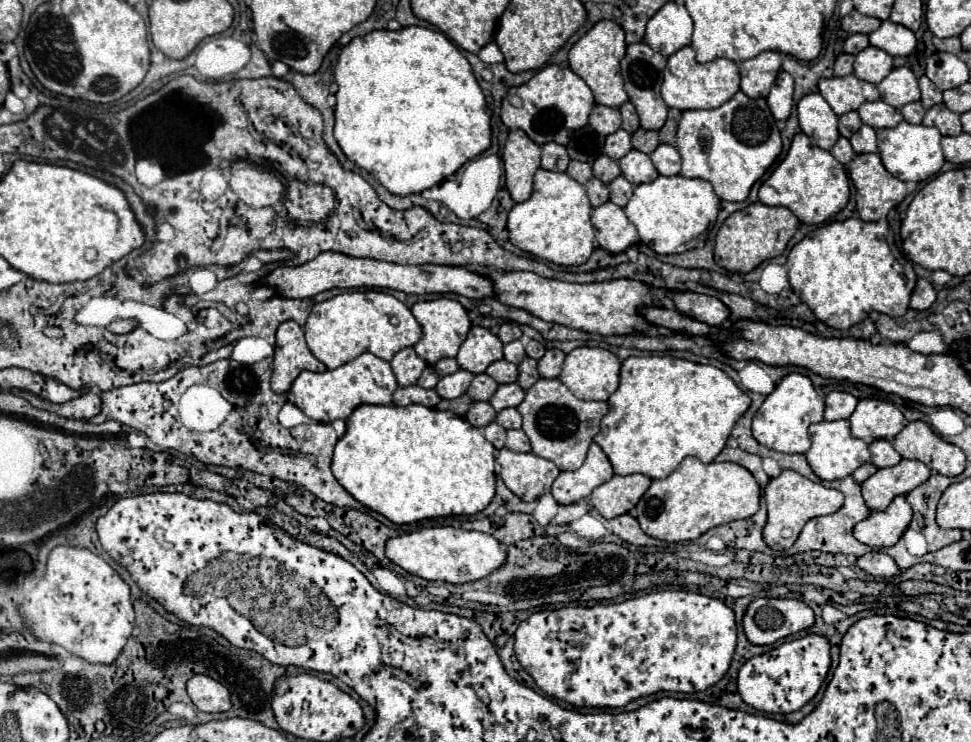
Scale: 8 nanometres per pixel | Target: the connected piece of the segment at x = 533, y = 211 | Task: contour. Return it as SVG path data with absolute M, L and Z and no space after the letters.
M539 168L535 172L533 194L529 200L515 204L509 212L509 240L547 262L561 264L561 266L577 266L585 264L595 250L595 230L589 222L593 206L587 200L585 188L561 172L549 172Z

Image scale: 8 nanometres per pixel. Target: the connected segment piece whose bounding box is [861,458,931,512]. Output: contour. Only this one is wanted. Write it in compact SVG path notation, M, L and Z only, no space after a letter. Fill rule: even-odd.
M901 460L897 466L879 468L863 482L863 498L869 510L885 510L895 496L907 494L927 482L931 470L919 460Z

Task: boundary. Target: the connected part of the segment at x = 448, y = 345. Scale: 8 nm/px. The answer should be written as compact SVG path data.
M449 298L417 302L411 310L413 310L413 316L417 318L417 322L423 328L423 336L415 344L415 352L427 364L435 364L441 358L455 358L459 346L465 342L465 338L467 338L472 327L472 323L469 322L468 311L457 300L449 300Z

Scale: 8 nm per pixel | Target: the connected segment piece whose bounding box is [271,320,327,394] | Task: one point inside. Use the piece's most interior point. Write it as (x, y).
(292, 356)

